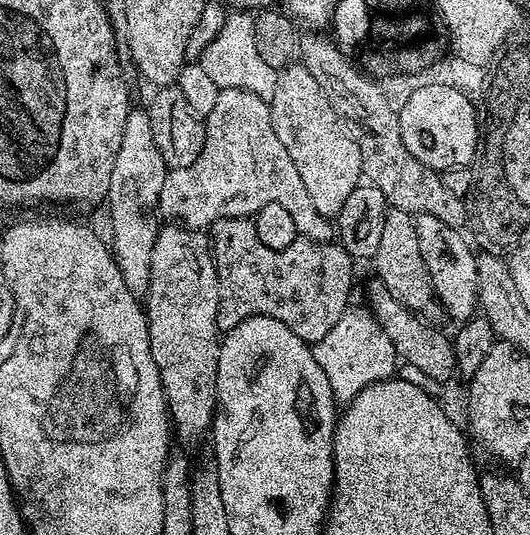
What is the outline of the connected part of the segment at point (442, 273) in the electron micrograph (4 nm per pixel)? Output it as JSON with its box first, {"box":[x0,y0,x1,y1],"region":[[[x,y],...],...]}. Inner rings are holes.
{"box":[414,215,480,322],"region":[[[419,215],[414,225],[416,226],[416,238],[420,238],[420,254],[424,254],[424,266],[428,266],[432,286],[436,290],[445,315],[455,316],[458,322],[471,319],[480,304],[479,257],[471,241],[463,233],[452,230],[452,226],[448,226],[435,216]]]}

